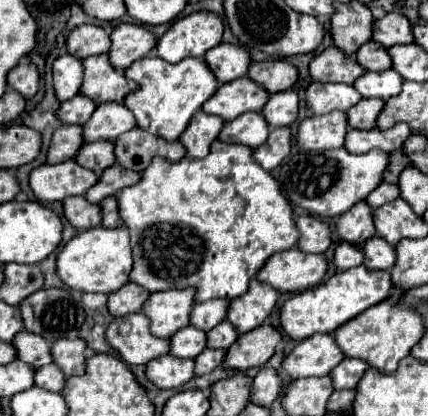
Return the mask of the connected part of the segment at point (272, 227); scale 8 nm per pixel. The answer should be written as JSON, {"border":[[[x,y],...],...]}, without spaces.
{"border":[[[215,141],[211,145],[211,153],[203,159],[185,157],[177,163],[169,163],[161,157],[153,159],[141,181],[119,193],[119,213],[131,229],[135,259],[131,281],[151,293],[171,287],[195,287],[197,303],[215,297],[241,297],[265,261],[273,253],[293,249],[299,239],[299,231],[293,221],[293,207],[283,195],[279,181],[253,159],[251,147],[223,141]]]}

